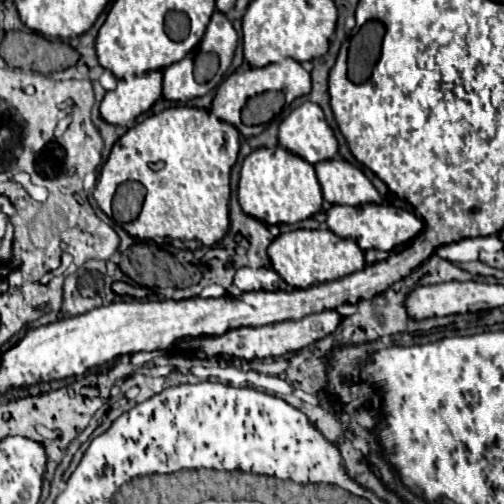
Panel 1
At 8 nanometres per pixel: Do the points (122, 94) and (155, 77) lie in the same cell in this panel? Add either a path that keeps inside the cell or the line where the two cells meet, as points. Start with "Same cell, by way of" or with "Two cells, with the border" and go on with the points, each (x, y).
Same cell, by way of (130, 96)

